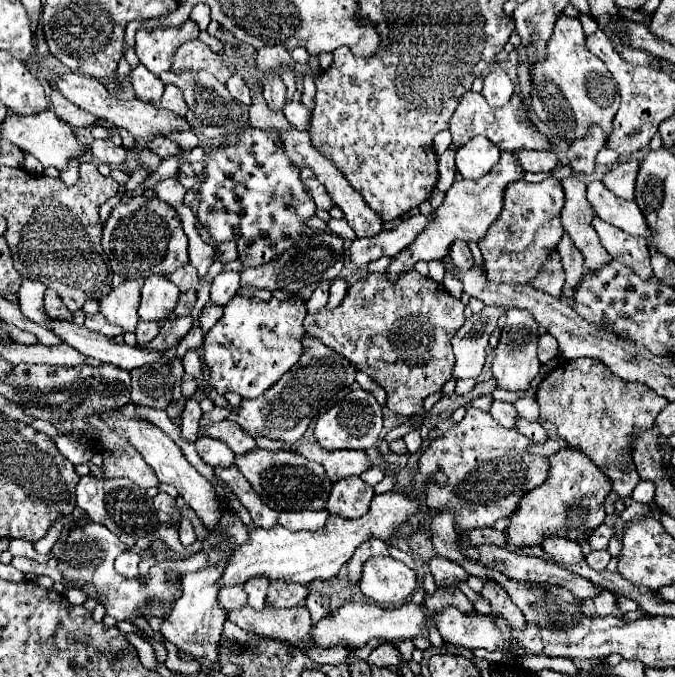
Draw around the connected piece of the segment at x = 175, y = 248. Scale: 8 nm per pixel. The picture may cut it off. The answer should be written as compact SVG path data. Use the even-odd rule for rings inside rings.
M143 195L127 197L111 211L103 227L103 251L107 253L111 269L115 273L123 275L125 279L135 279L135 281L143 281L149 275L169 275L177 271L177 267L183 267L189 261L187 235L181 229L181 219L177 211L161 199L145 199Z

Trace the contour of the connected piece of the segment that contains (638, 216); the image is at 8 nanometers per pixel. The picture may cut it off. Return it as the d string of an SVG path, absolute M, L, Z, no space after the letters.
M601 181L587 185L587 201L599 215L599 219L623 229L631 235L649 237L651 229L645 223L645 217L635 201L625 201L613 195Z

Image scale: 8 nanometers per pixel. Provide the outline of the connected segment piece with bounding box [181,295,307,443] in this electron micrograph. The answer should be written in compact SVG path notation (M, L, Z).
M235 295L225 305L225 315L217 321L217 325L205 335L205 359L211 371L211 381L203 381L203 393L199 397L191 397L185 403L185 411L181 417L181 437L185 441L197 441L197 427L203 415L199 401L209 397L209 387L217 389L221 395L237 393L241 397L259 397L267 391L281 375L285 375L293 363L299 361L303 353L301 339L305 337L303 319L307 315L305 303L293 299L247 299L243 295Z

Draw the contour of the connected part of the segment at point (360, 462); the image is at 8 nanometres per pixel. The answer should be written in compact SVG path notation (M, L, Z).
M303 443L297 449L297 453L301 453L311 461L321 463L331 481L337 481L349 475L361 475L367 469L371 469L371 461L365 451L349 451L349 449L327 451L319 443Z

